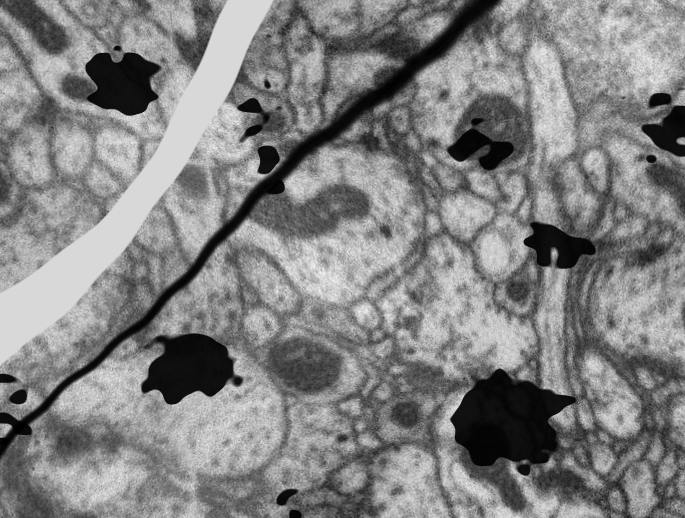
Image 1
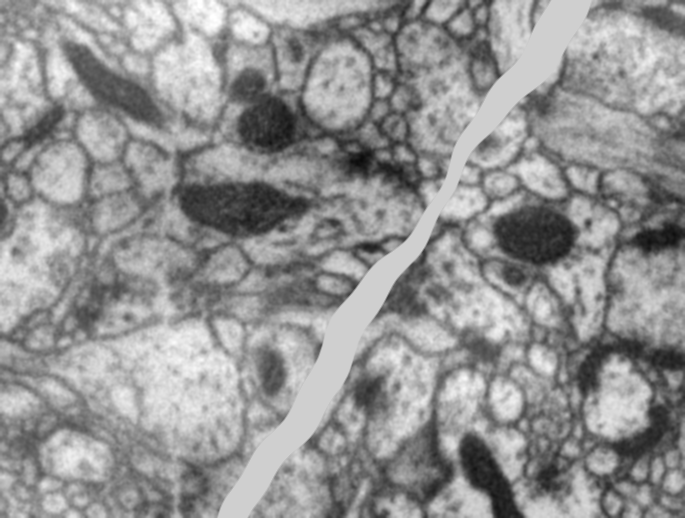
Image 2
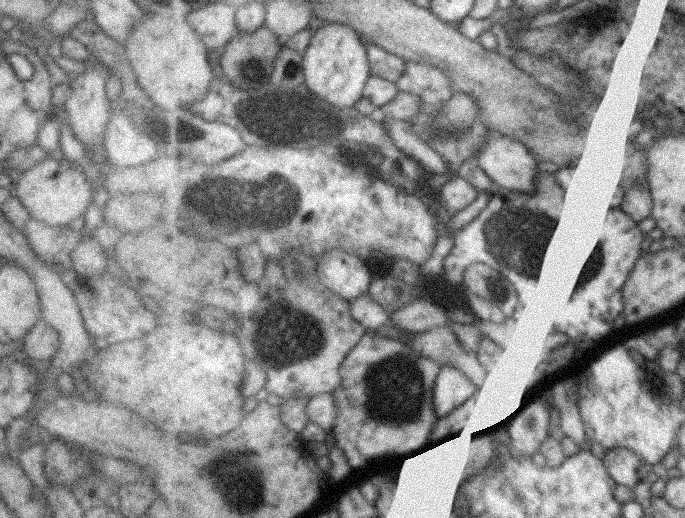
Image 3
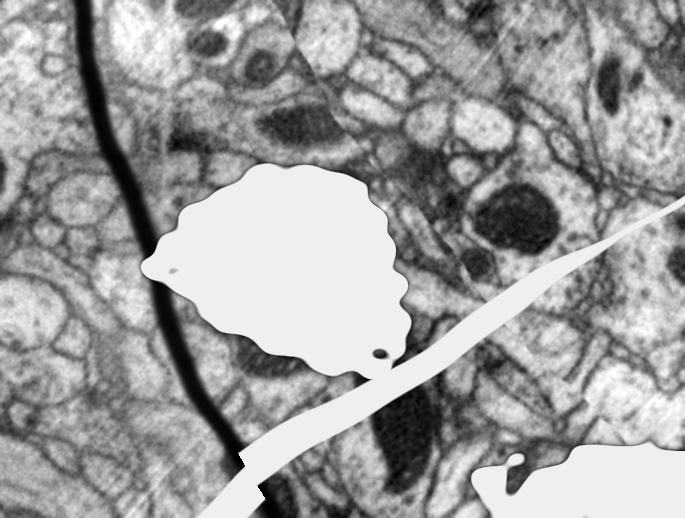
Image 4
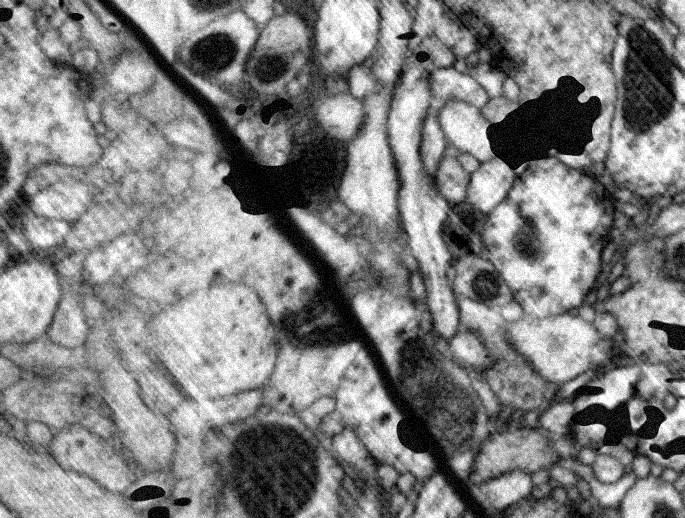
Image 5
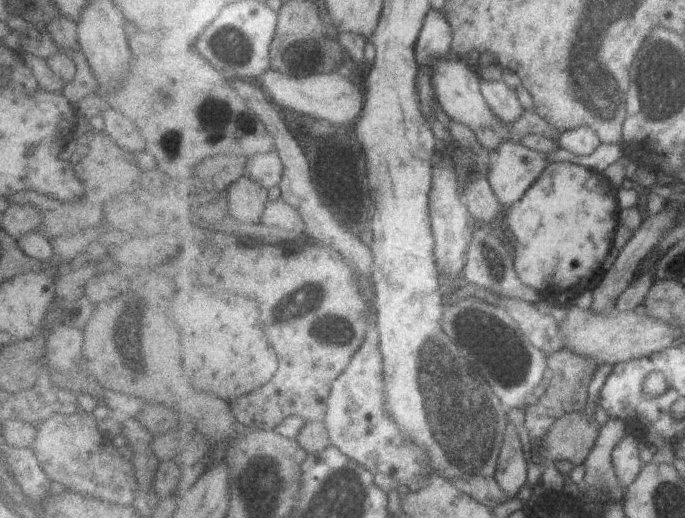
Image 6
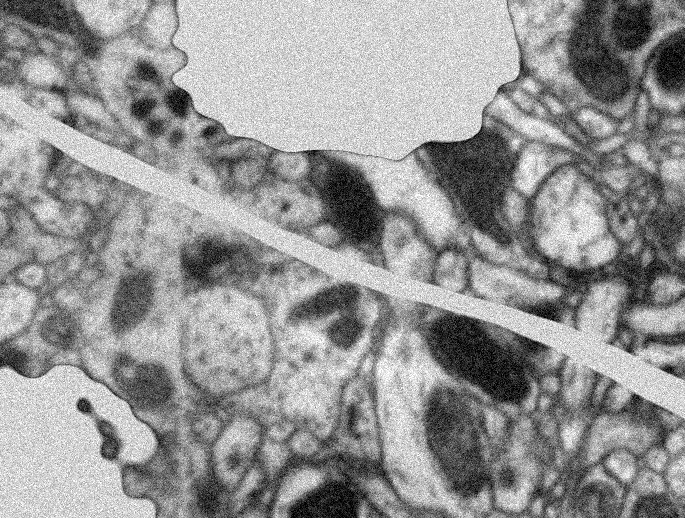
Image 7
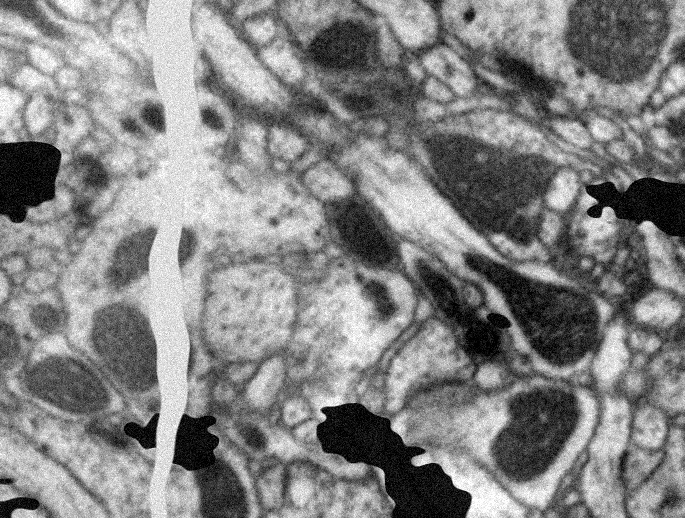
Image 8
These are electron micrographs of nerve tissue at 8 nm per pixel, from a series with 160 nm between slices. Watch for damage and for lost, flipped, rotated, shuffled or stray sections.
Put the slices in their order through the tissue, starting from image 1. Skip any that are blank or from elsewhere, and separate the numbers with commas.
1, 2, 3, 4, 5, 6, 7, 8

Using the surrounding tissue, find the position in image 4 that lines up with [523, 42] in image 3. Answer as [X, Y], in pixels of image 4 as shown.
[506, 9]

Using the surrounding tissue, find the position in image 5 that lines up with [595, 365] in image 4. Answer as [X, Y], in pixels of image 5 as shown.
[593, 373]

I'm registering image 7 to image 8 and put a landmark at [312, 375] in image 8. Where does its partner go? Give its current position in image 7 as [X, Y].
[296, 388]

